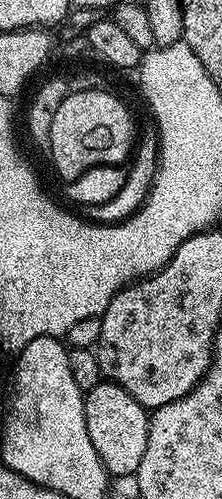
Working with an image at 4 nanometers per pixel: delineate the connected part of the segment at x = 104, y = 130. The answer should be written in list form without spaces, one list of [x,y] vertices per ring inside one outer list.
[[[84,86],[80,92],[68,91],[65,102],[61,102],[61,106],[57,106],[57,114],[53,114],[53,126],[49,130],[51,164],[59,171],[61,181],[73,181],[91,167],[99,167],[102,164],[122,165],[132,155],[136,140],[137,128],[131,125],[131,112],[111,90]]]

